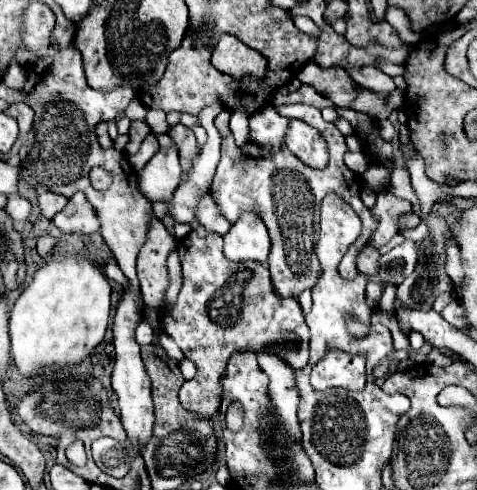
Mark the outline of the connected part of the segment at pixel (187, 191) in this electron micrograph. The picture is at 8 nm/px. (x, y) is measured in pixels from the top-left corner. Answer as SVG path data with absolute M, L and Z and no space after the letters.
M215 101L209 107L205 107L199 115L199 121L205 127L209 139L207 139L207 145L203 147L203 151L197 155L189 179L177 187L177 191L171 199L169 215L179 223L195 225L197 223L197 217L195 217L197 199L201 199L201 195L209 193L209 187L211 187L211 181L215 175L215 167L219 161L219 147L221 147L221 135L215 129L213 119L219 115L221 109L223 109L221 103Z

